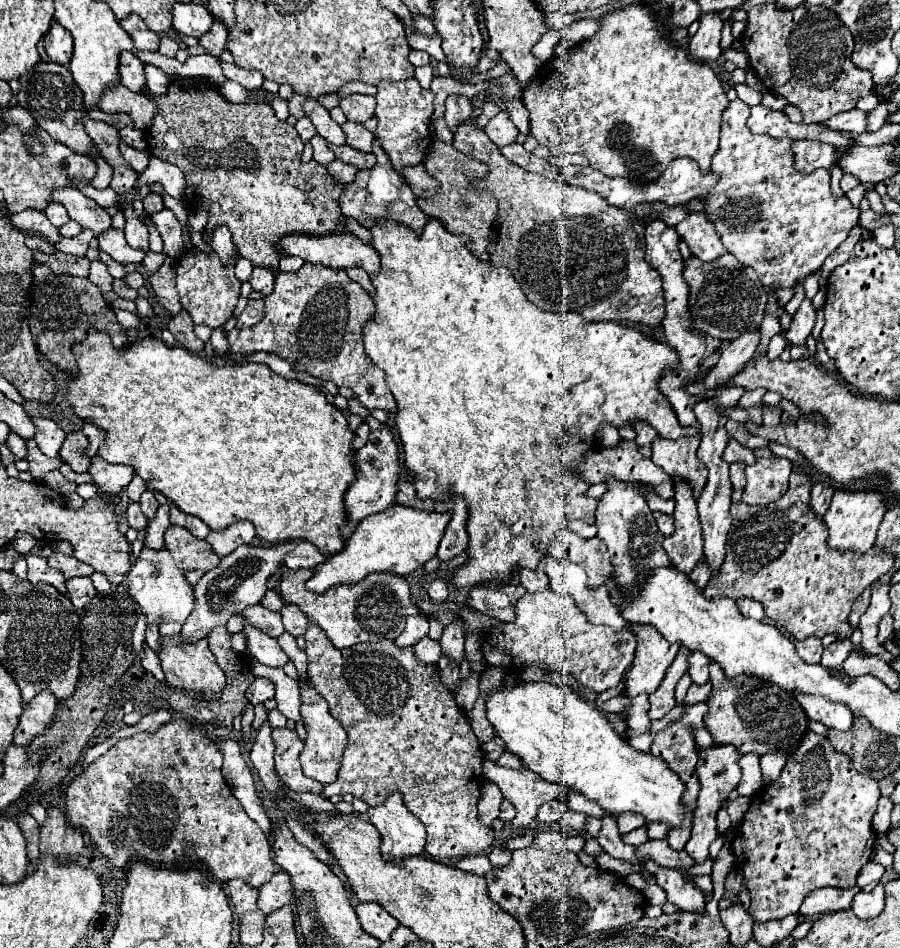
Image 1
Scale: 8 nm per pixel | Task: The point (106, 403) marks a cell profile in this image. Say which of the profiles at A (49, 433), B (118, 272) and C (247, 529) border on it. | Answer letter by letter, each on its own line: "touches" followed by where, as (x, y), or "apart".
A: apart
B: apart
C: touches (236, 522)

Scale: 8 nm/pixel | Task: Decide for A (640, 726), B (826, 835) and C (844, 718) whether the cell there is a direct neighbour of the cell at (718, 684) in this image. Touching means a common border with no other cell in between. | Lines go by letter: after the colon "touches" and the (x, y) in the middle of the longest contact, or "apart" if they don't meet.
A: apart
B: touches (798, 744)
C: touches (801, 706)

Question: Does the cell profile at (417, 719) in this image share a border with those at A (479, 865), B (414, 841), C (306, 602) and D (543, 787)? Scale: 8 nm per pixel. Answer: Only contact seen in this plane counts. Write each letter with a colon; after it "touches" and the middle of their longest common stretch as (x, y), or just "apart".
A: touches (470, 855)
B: touches (409, 812)
C: touches (348, 646)
D: touches (483, 771)

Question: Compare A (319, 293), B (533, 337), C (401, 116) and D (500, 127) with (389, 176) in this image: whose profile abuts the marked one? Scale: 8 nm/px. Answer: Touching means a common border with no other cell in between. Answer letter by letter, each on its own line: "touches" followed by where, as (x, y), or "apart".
A: apart
B: touches (403, 224)
C: touches (387, 156)
D: apart

